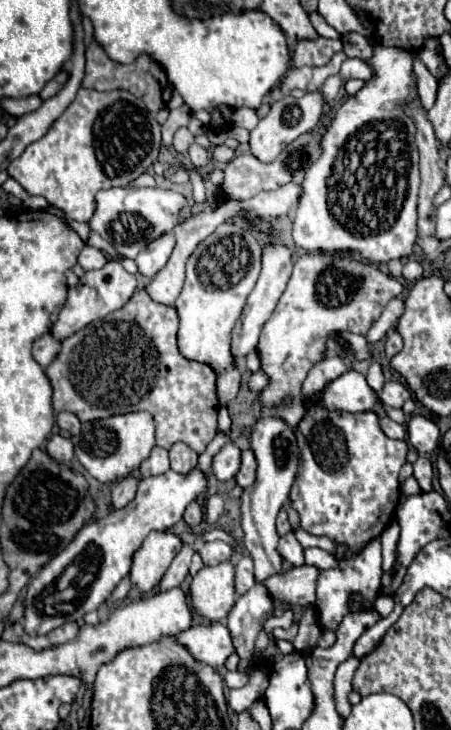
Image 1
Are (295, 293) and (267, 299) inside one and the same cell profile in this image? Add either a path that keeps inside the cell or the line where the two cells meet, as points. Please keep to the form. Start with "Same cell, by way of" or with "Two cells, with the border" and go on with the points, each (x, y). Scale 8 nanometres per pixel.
Two cells, with the border (256, 352), (261, 331), (265, 323), (271, 318), (281, 295), (285, 292), (287, 281), (291, 277), (293, 270), (294, 259)

